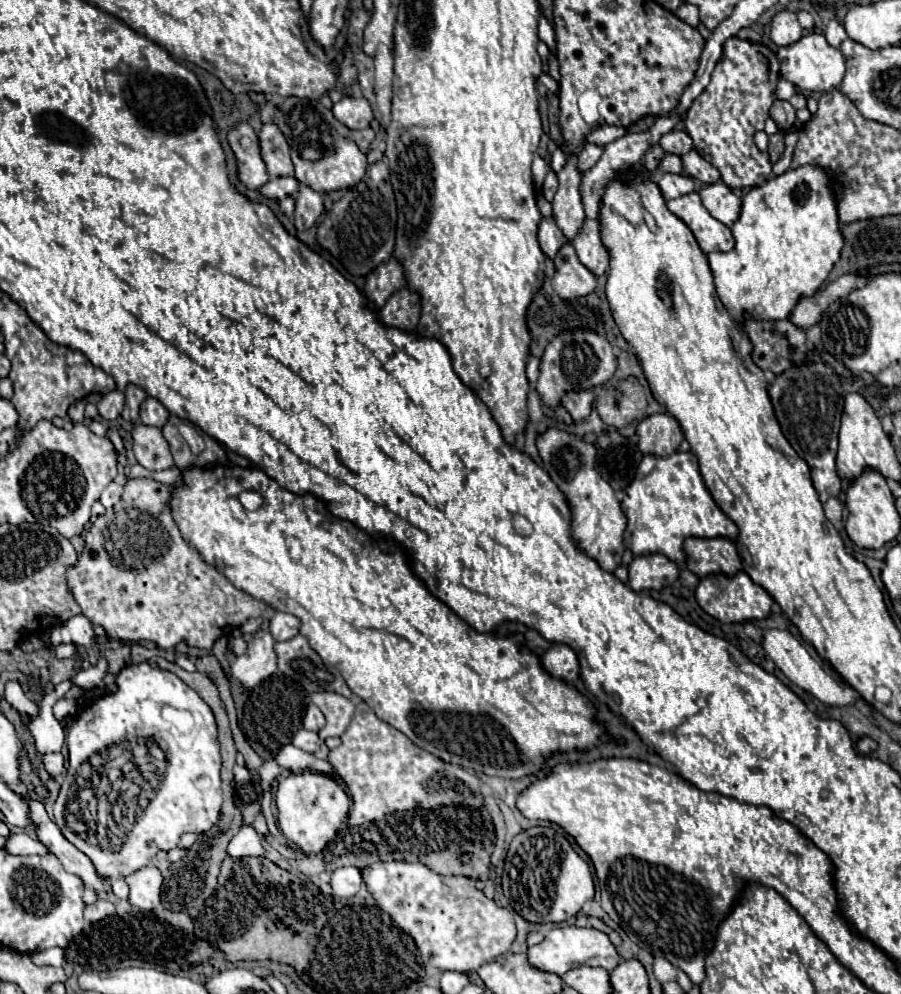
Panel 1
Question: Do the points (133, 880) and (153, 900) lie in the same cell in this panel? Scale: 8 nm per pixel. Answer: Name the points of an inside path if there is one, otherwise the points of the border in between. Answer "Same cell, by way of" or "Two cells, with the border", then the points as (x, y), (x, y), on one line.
Same cell, by way of (144, 889)

